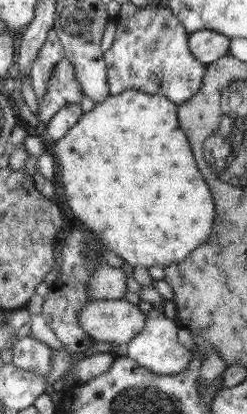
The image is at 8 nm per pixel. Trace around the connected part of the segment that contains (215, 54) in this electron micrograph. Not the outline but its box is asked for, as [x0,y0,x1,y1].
[189,30,231,64]

